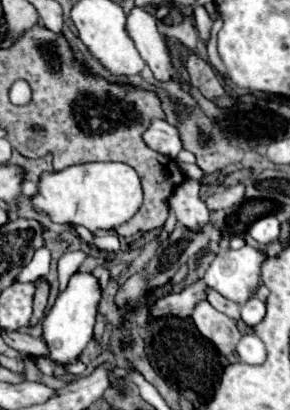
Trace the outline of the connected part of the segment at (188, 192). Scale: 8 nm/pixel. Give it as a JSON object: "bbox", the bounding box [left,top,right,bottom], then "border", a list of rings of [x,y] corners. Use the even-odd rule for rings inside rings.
{"bbox":[169,180,209,230],"border":[[[185,180],[177,187],[169,200],[177,221],[189,230],[201,230],[209,222],[209,210],[199,198],[199,182]]]}

